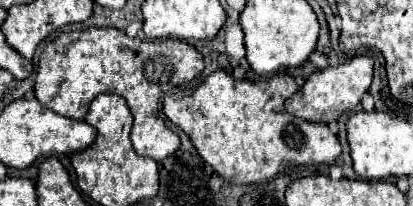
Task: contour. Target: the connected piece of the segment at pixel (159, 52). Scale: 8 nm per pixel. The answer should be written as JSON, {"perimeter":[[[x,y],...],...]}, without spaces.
{"perimeter":[[[88,28],[82,32],[62,32],[46,44],[34,92],[42,106],[74,120],[84,120],[90,102],[98,94],[122,96],[134,114],[130,138],[136,154],[162,162],[180,148],[180,138],[164,122],[162,98],[166,92],[196,80],[202,72],[204,56],[188,42],[166,40],[156,44],[130,38],[118,28]]]}

